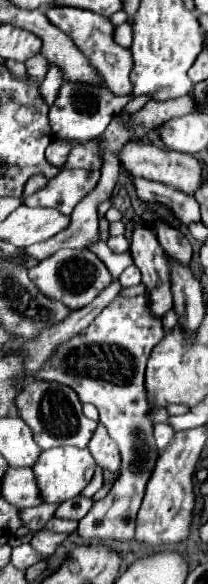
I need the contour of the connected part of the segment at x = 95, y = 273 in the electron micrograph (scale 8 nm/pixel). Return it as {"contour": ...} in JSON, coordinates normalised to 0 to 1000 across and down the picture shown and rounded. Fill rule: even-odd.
{"contour":[[[284,428],[245,442],[197,445],[168,459],[149,459],[139,476],[216,507],[293,514],[332,527],[418,524],[486,497],[505,497],[543,483],[543,473],[505,459],[505,452],[438,428]]]}

